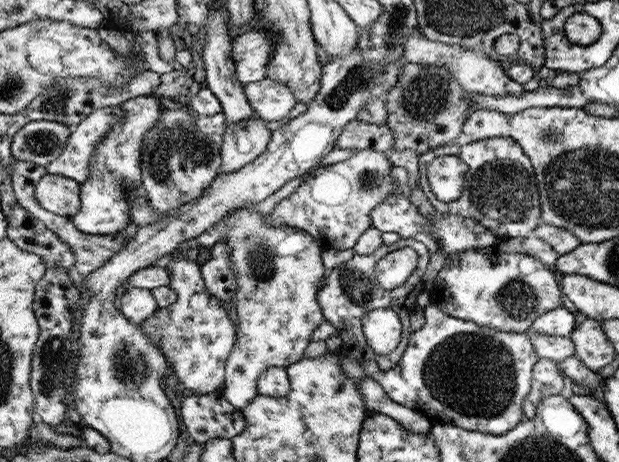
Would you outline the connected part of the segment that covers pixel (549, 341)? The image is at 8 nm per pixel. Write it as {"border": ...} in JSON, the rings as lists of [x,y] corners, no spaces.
{"border":[[[532,330],[528,334],[539,358],[548,358],[559,364],[576,352],[576,346],[570,336],[540,334],[538,330]]]}

